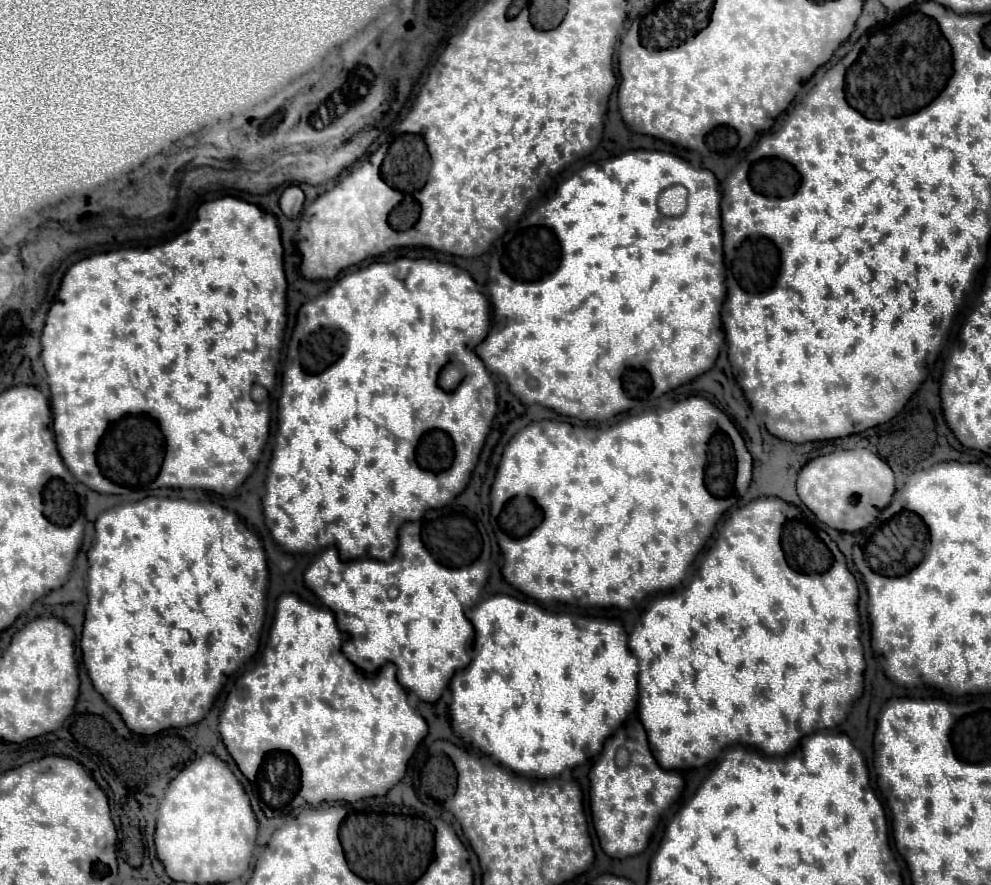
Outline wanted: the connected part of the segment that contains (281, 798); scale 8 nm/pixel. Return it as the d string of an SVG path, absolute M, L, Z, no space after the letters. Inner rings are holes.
M283 596L261 664L243 674L227 694L219 734L229 756L259 794L263 814L273 818L305 804L385 796L405 776L409 758L427 734L427 724L407 704L407 692L399 686L393 664L385 664L375 678L361 676L341 652L341 632L333 612L305 604L297 596ZM311 754L323 754L323 758L315 760Z

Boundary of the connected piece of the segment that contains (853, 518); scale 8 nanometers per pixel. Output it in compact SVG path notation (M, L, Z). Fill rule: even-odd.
M865 448L839 450L819 456L805 464L797 478L797 496L815 514L815 518L829 528L851 534L867 528L891 502L893 492L895 476L891 468Z

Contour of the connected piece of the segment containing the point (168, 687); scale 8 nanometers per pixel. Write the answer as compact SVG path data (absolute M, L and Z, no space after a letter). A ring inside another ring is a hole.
M149 496L135 504L125 504L125 506L115 506L111 510L105 510L95 522L95 532L97 532L95 544L87 552L89 604L85 610L85 624L83 624L83 638L81 638L83 662L87 666L87 672L95 690L105 698L109 706L113 706L121 714L123 722L127 722L127 728L135 730L135 734L151 736L167 728L183 728L183 726L197 724L211 710L213 700L223 688L227 676L237 672L257 652L257 642L259 642L259 632L263 626L263 612L265 612L263 598L265 598L265 586L267 586L267 562L265 562L265 552L259 540L247 530L245 522L239 520L235 512L229 512L217 504L171 500L171 498L157 498L157 496Z

